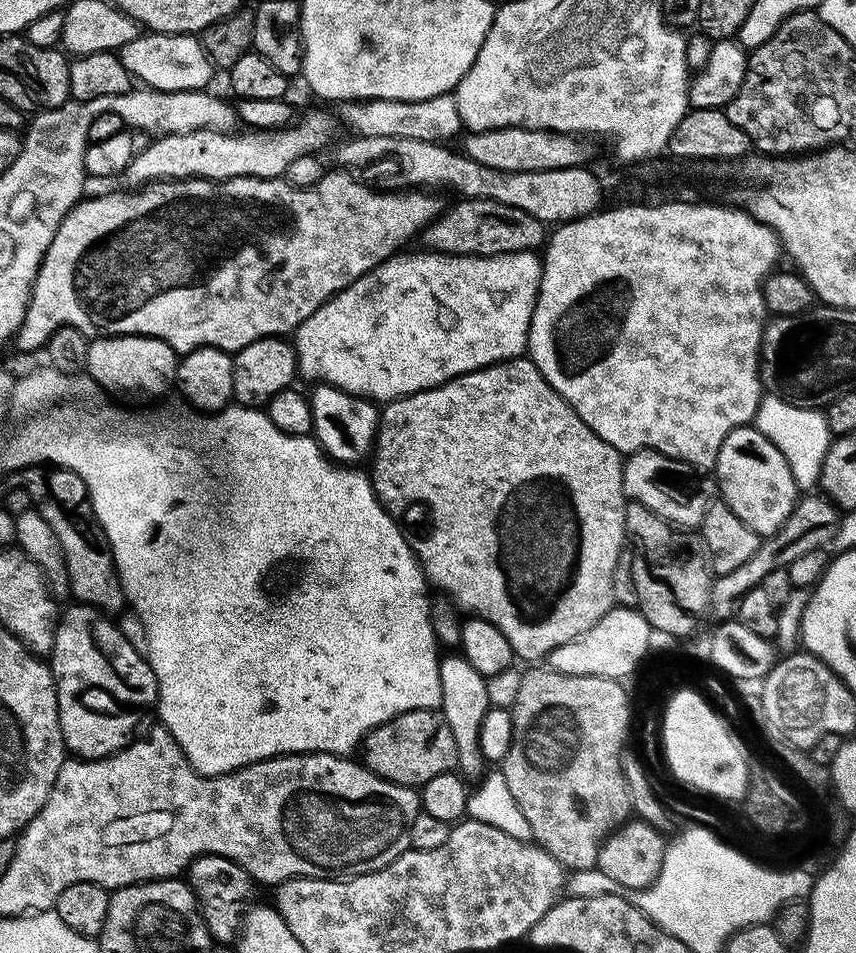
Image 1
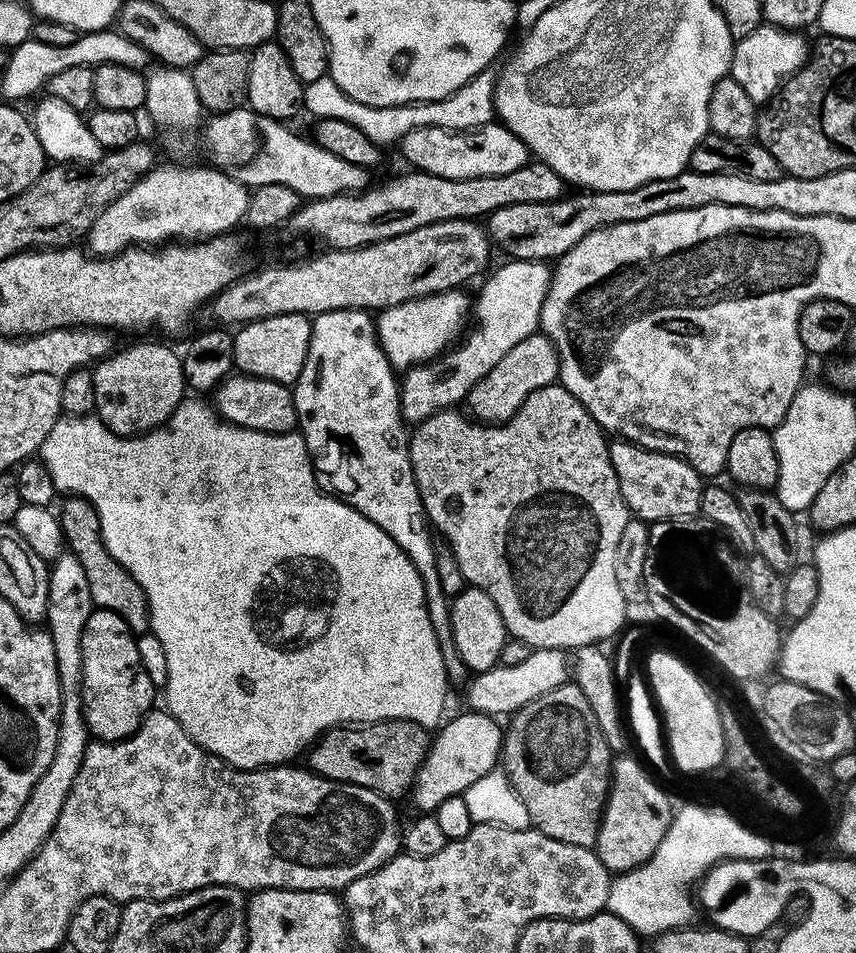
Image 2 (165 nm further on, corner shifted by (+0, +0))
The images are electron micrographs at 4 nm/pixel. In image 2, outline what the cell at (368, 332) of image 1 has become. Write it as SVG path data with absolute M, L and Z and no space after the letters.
M453 290L435 292L432 296L420 296L417 300L407 300L398 306L390 306L375 317L374 323L380 345L393 369L407 370L416 364L435 360L441 352L453 347L454 342L461 339L469 320L470 296L468 300L464 290Z

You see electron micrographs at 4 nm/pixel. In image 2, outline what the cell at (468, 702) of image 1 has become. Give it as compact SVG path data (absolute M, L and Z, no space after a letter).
M365 309L330 310L311 317L311 321L310 350L306 350L306 362L302 366L302 374L298 374L292 388L292 397L298 410L298 432L304 437L304 445L312 460L312 473L323 491L335 496L343 504L349 504L354 510L358 510L358 514L370 518L379 528L386 530L386 534L390 534L390 538L394 538L394 542L398 542L398 546L408 555L410 562L414 562L424 583L430 622L440 643L446 674L449 681L463 681L469 675L470 669L462 662L454 646L454 634L450 626L450 597L442 590L442 582L438 582L436 544L432 540L434 529L428 523L426 506L422 502L422 494L414 478L414 466L410 462L410 436L406 428L404 432L406 421L400 415L400 384L397 373L380 345L373 317Z

